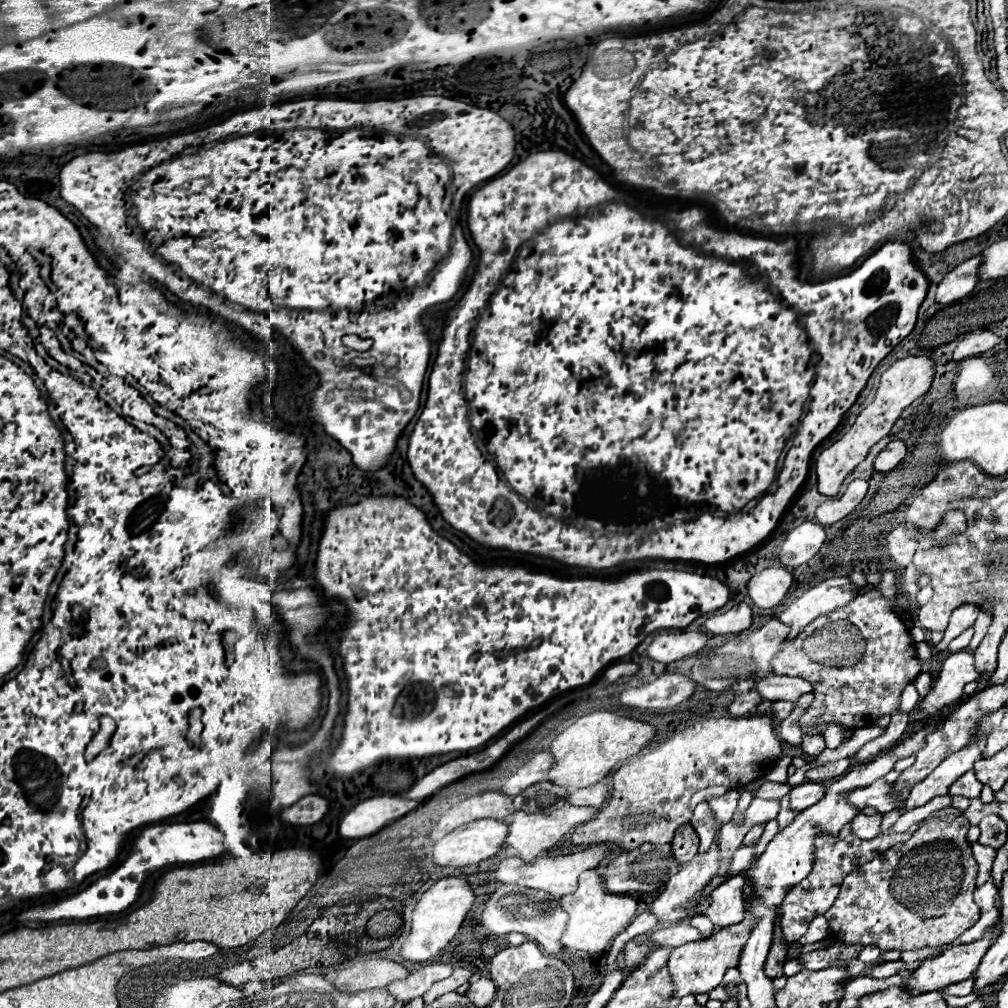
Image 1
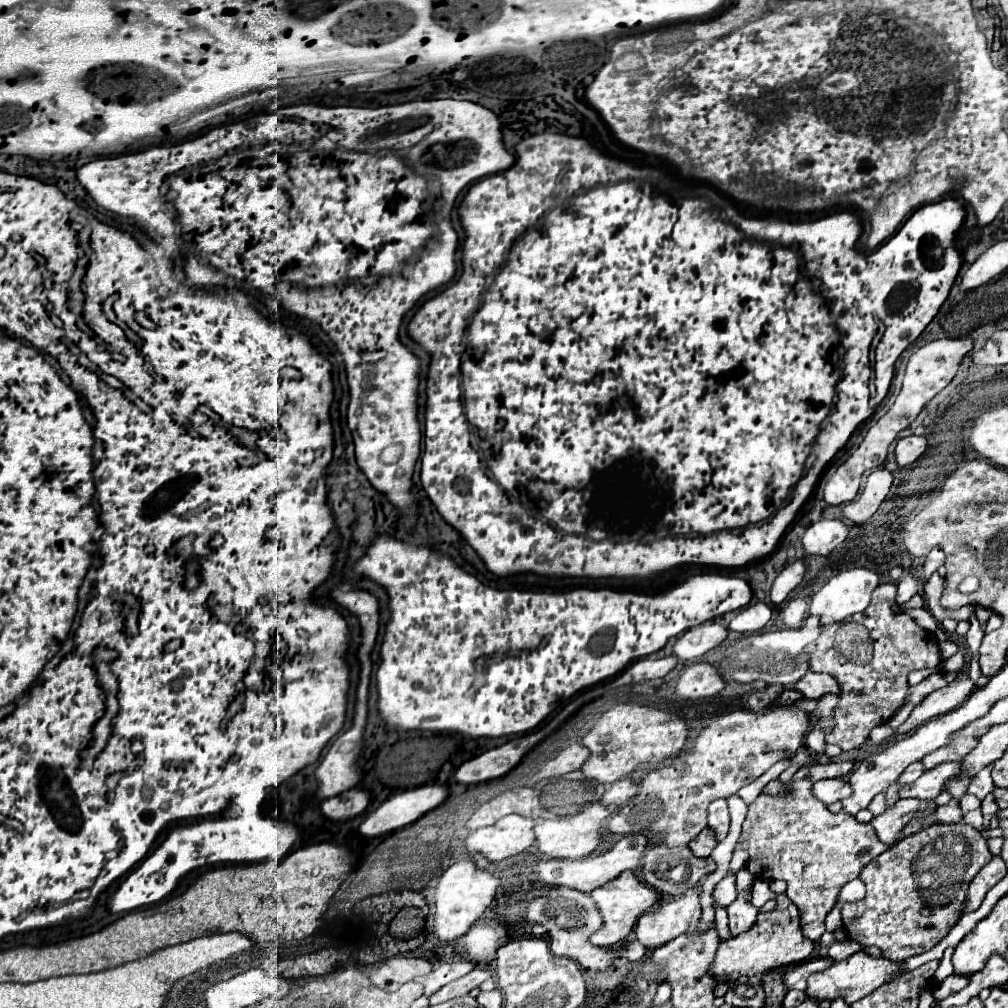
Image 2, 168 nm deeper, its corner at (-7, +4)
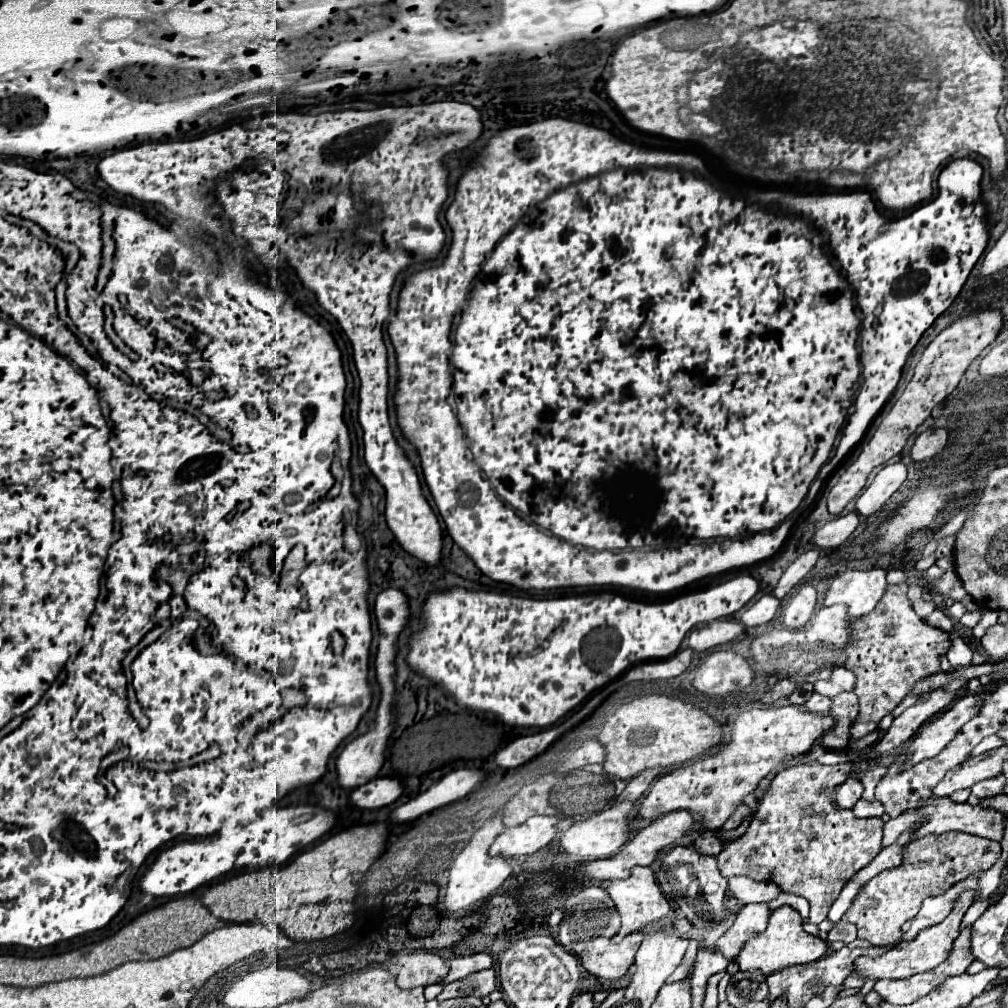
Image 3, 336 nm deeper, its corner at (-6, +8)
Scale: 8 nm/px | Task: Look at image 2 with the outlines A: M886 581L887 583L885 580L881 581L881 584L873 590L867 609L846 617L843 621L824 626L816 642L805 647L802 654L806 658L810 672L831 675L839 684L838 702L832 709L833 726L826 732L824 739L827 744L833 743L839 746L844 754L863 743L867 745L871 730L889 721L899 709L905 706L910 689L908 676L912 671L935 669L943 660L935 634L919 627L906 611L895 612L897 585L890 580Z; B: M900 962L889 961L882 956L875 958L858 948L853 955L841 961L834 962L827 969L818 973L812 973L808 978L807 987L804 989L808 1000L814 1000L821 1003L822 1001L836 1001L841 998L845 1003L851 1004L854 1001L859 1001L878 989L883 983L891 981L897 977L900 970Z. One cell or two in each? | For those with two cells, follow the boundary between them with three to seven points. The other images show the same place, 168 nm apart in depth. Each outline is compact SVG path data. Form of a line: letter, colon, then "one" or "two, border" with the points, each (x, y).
A: one
B: one

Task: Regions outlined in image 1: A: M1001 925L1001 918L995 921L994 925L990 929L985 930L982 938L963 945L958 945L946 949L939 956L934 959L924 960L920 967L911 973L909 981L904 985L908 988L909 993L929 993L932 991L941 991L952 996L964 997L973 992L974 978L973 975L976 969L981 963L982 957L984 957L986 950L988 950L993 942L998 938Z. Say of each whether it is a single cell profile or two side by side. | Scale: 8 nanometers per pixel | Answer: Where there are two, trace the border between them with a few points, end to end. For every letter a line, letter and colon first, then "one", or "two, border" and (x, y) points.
A: two, border (972, 976), (948, 984), (940, 990)

